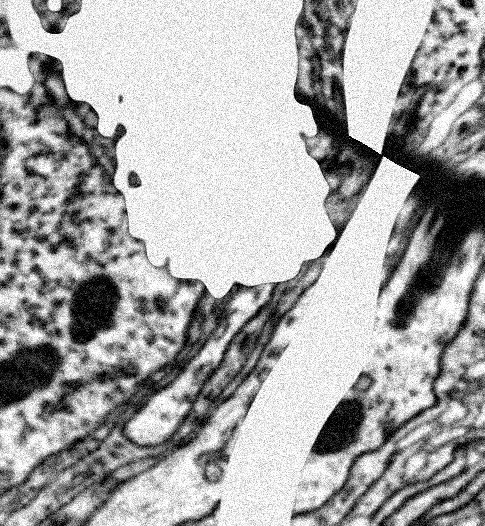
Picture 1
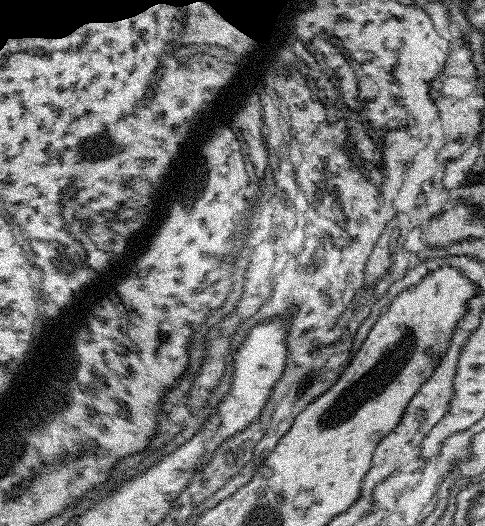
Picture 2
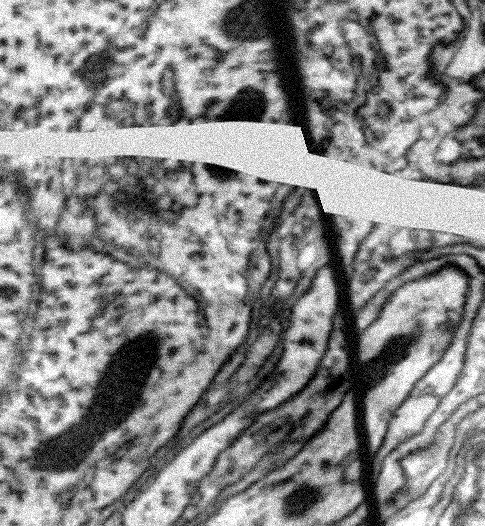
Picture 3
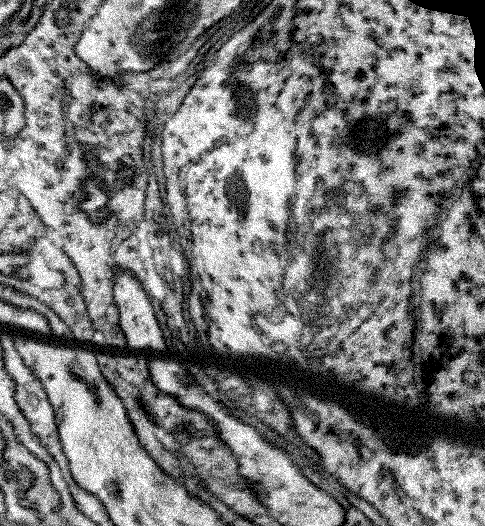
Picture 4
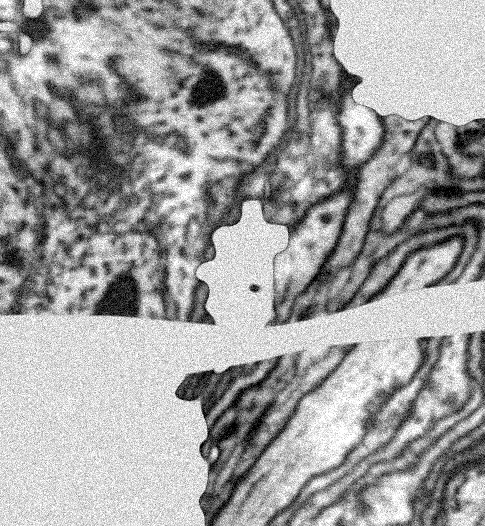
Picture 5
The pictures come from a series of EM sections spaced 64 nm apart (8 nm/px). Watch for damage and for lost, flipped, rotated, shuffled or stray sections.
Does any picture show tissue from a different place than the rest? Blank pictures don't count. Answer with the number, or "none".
none

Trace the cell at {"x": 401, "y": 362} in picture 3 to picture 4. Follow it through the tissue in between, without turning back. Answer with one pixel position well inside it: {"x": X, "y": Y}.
{"x": 94, "y": 427}

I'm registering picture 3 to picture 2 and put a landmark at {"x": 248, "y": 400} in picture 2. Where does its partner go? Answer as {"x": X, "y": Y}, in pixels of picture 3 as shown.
{"x": 295, "y": 375}

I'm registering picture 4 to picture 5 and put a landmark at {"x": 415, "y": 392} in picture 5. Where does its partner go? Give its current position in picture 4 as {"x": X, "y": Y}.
{"x": 24, "y": 376}

